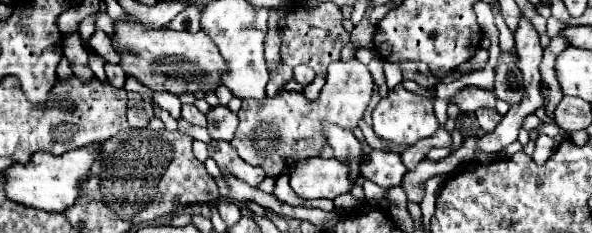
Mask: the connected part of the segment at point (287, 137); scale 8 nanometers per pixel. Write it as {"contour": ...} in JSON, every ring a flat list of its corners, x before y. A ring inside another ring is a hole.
{"contour":[[357,59,335,61,329,65,327,83,315,101,307,101,301,93,279,91,275,97,265,97,263,101,243,101,237,111,239,127,231,145,237,149,239,157,249,165,259,165,269,177,279,175,283,169,291,167,299,159,317,157,327,143,321,133,321,123,337,123,343,129,355,129,363,119,369,105,375,81,367,65]]}

